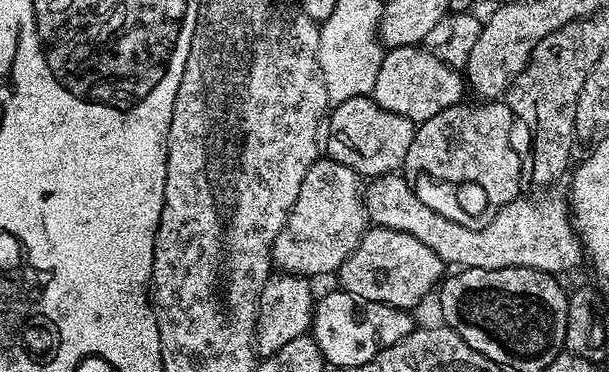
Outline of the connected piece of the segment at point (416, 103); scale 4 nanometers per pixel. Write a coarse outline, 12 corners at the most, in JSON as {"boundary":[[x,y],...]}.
{"boundary":[[420,46],[384,55],[370,96],[419,124],[466,82]]}

